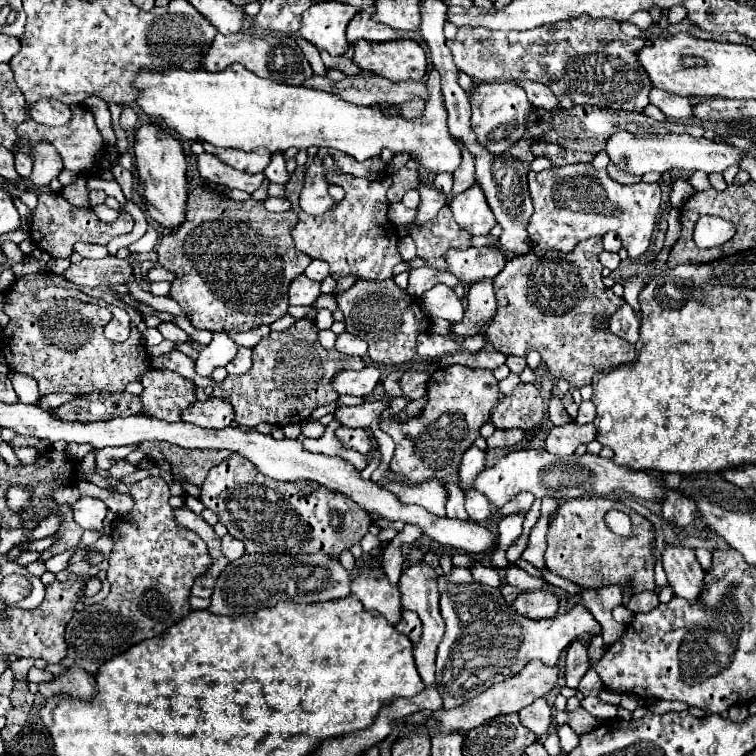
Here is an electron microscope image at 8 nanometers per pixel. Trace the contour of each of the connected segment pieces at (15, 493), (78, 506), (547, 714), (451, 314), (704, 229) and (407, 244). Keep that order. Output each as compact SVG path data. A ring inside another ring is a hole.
M11 487L7 493L7 503L13 511L25 509L29 505L29 499L31 499L31 491L25 487Z
M79 497L73 505L73 515L75 521L89 531L103 533L103 519L107 515L107 507L101 499L95 497Z
M537 699L533 705L519 711L519 719L521 719L521 725L525 725L529 731L541 737L553 725L553 711L545 699Z
M437 283L421 297L423 311L431 319L445 319L449 323L459 323L463 319L463 303L455 295L455 291L443 283Z
M704 215L695 225L695 245L703 249L719 247L735 235L735 225L721 217Z
M411 237L400 238L398 251L403 261L413 260L416 256L416 245Z

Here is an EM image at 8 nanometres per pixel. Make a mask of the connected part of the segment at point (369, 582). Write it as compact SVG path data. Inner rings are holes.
M365 563L351 583L353 595L363 603L367 611L381 613L391 625L401 617L399 589L387 581L383 567L377 563Z

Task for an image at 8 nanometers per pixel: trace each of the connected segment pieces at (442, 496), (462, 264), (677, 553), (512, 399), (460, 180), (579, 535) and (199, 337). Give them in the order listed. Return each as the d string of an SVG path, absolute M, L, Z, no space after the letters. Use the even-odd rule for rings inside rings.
M393 479L393 481L381 481L379 487L397 495L401 503L421 505L429 513L445 517L445 503L449 499L449 491L445 489L445 483L441 483L439 479L431 479L425 483L403 483Z
M469 247L465 251L447 251L449 271L461 279L461 283L473 285L477 279L495 279L507 257L499 249Z
M665 545L661 563L667 573L667 581L677 597L695 601L701 595L705 571L697 563L693 549L681 545Z
M519 383L511 395L499 399L493 409L491 423L497 429L519 427L523 431L533 431L545 413L545 401L539 389L531 383Z
M455 139L455 143L459 143L459 149L463 153L463 161L459 165L459 169L453 173L455 183L453 183L453 195L463 193L465 189L475 185L475 163L473 163L473 153L465 151L465 145L461 141Z
M591 497L591 499L569 499L565 503L559 505L557 513L555 513L555 519L549 523L549 531L547 531L547 549L545 549L545 565L551 573L559 575L559 577L565 577L581 587L587 587L587 589L601 589L601 587L607 587L607 585L619 585L619 587L625 587L627 583L633 585L635 593L641 593L641 591L647 591L647 589L657 589L655 585L655 579L653 579L653 563L655 563L655 557L651 553L651 543L653 539L653 525L649 519L645 519L643 515L635 513L631 507L627 505L621 505L619 501L615 499L607 499L607 497ZM611 509L619 509L623 513L627 513L631 517L631 523L633 523L633 537L631 539L625 539L625 537L619 537L615 535L613 531L609 531L609 527L605 525L605 513L611 511Z
M175 317L175 323L177 323L190 338L199 344L208 345L212 340L213 332L195 329L187 319L179 319L179 317Z

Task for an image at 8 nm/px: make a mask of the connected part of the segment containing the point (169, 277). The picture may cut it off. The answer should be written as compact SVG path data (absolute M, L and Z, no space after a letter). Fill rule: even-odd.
M153 267L153 269L149 269L147 277L149 277L149 281L169 281L169 283L173 281L173 273L167 271L167 269L163 269L163 267Z

